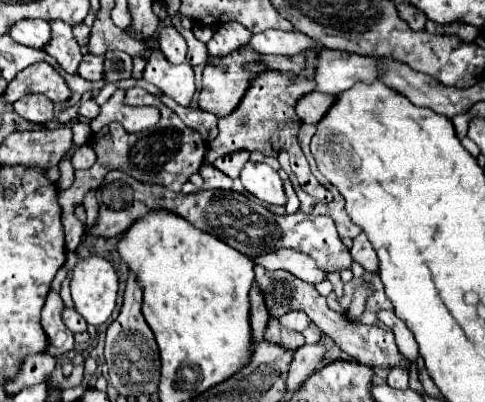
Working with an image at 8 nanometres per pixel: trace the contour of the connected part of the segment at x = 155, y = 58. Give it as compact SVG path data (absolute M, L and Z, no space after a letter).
M151 49L147 67L143 71L143 79L159 87L167 97L175 99L181 107L189 107L189 101L195 93L195 79L193 67L187 61L173 65L165 59L165 55L159 49Z

